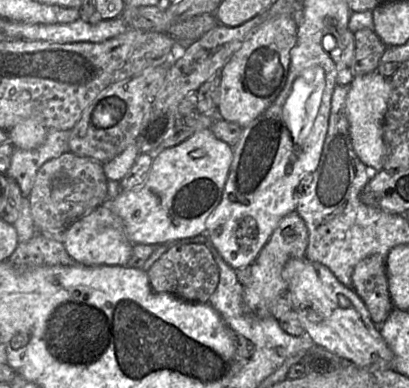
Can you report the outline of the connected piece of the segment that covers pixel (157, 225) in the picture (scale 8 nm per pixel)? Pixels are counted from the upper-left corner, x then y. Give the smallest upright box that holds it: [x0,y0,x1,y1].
[105,128,234,245]

